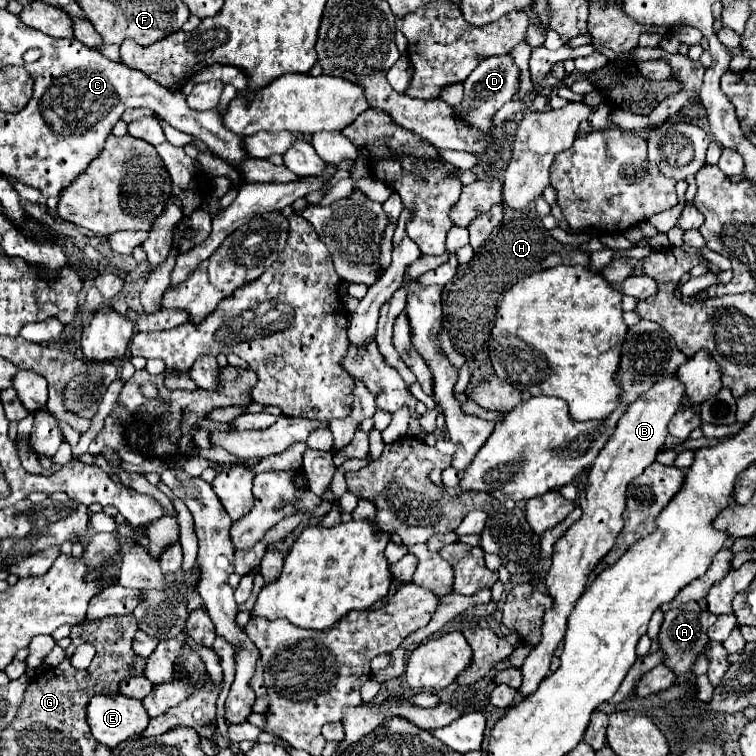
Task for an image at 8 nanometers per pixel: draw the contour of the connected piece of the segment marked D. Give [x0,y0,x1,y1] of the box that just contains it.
[455,55,521,131]

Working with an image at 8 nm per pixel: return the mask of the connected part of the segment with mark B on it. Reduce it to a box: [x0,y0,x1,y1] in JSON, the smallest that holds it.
[519,373,685,697]

